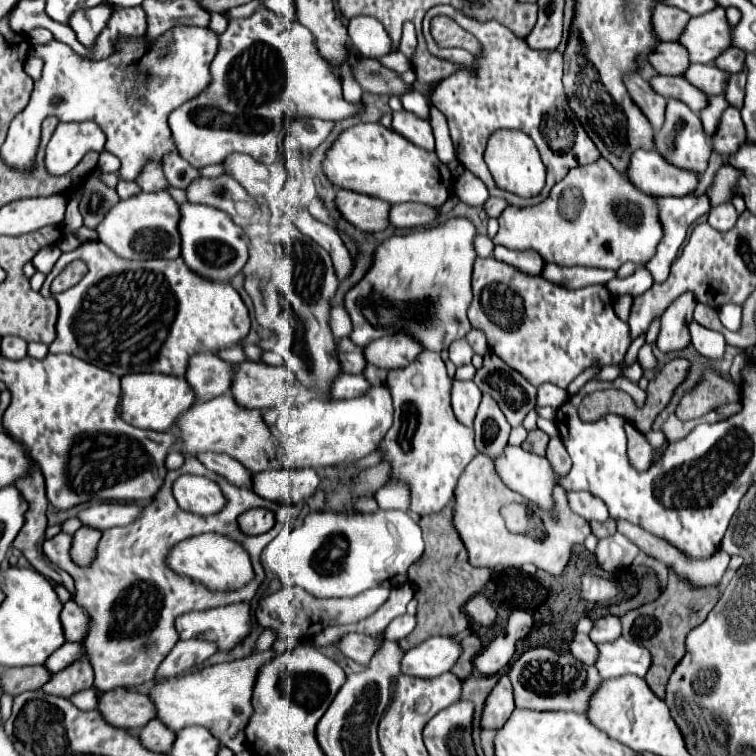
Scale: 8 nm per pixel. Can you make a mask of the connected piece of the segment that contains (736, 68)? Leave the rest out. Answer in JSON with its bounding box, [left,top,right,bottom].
[714,47,744,73]

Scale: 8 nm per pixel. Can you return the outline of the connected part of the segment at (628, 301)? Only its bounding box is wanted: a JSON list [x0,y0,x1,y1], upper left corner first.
[614,295,632,321]

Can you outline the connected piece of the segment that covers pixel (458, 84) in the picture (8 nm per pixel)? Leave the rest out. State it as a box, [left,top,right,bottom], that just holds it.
[422,5,600,207]

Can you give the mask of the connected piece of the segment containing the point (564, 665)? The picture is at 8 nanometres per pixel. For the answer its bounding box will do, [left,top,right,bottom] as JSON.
[508,647,600,713]

